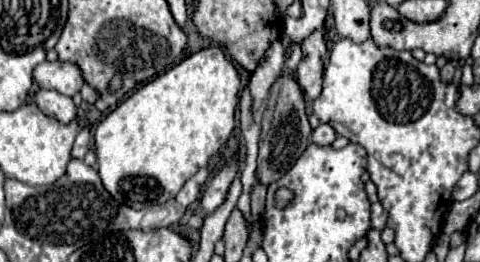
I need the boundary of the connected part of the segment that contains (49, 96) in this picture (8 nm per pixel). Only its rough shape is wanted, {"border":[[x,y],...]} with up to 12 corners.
{"border":[[39,90],[35,104],[45,116],[69,124],[77,108],[69,96]]}

